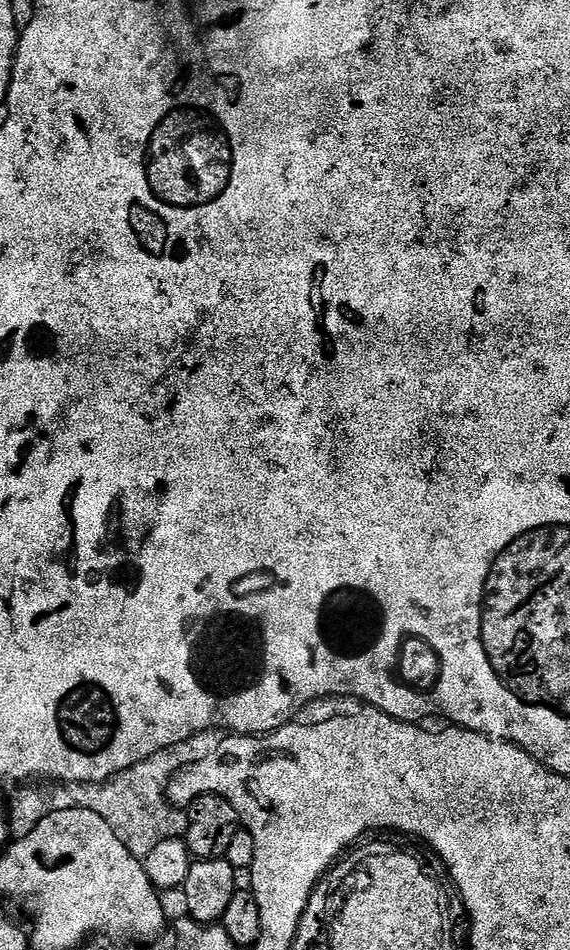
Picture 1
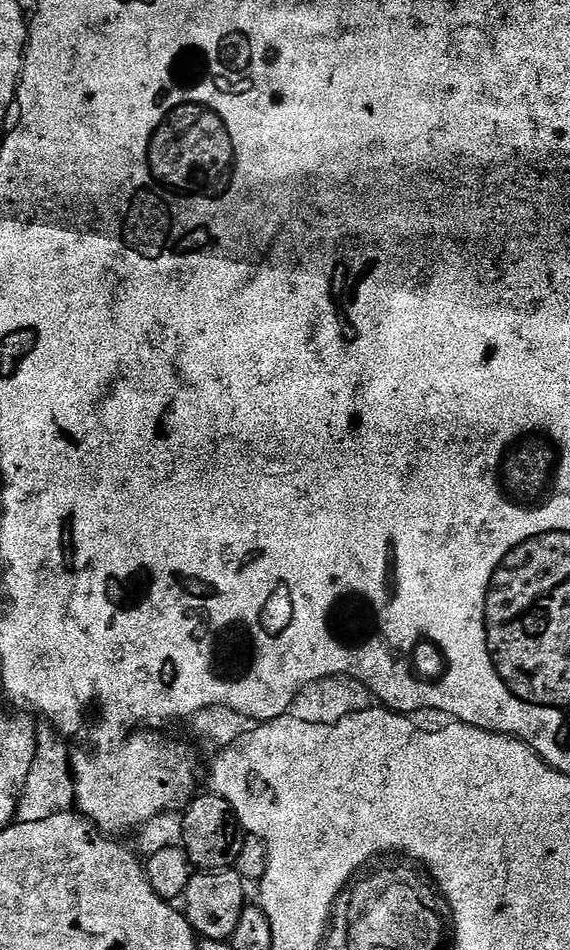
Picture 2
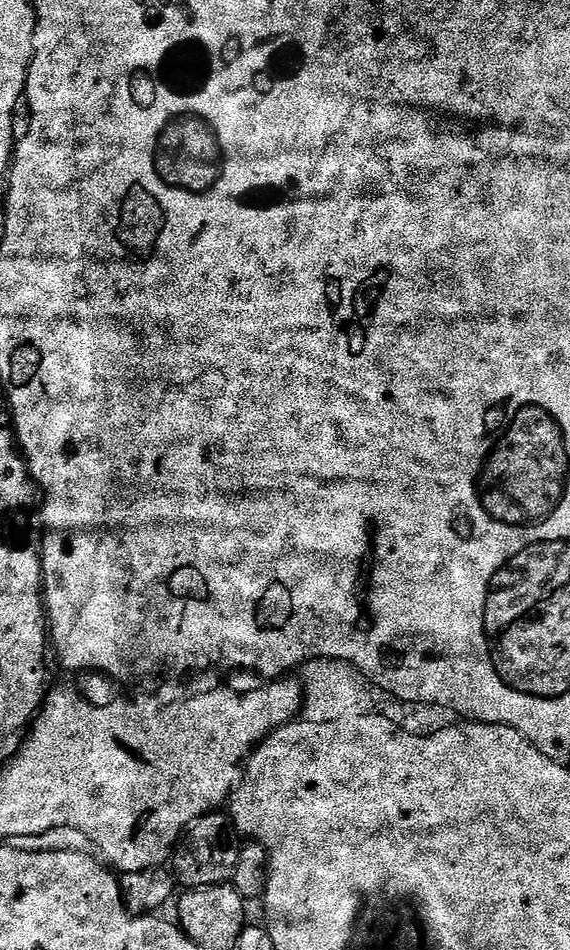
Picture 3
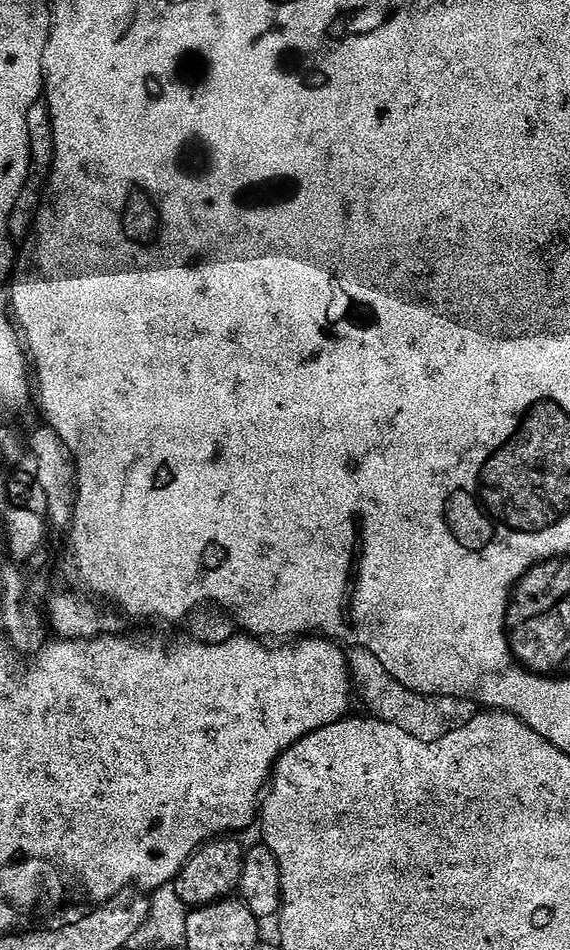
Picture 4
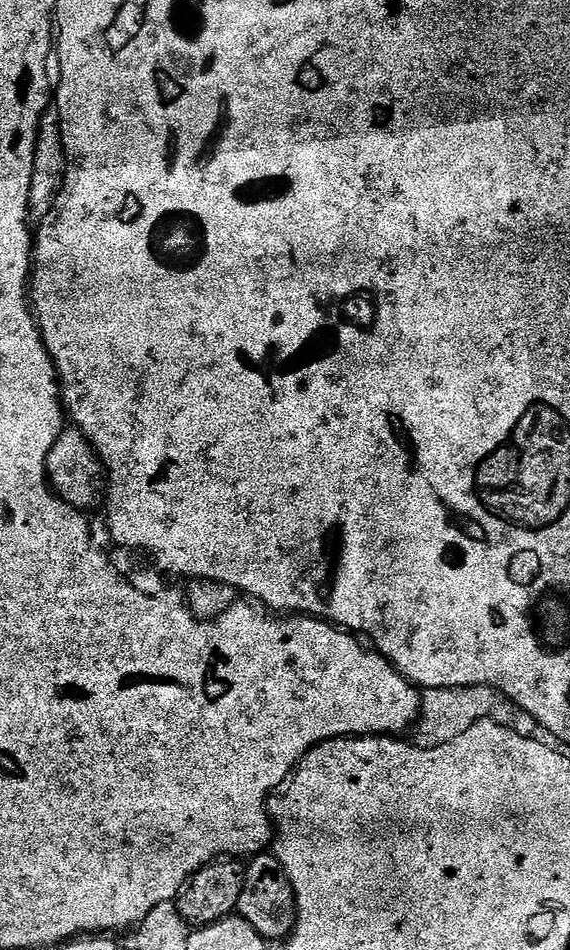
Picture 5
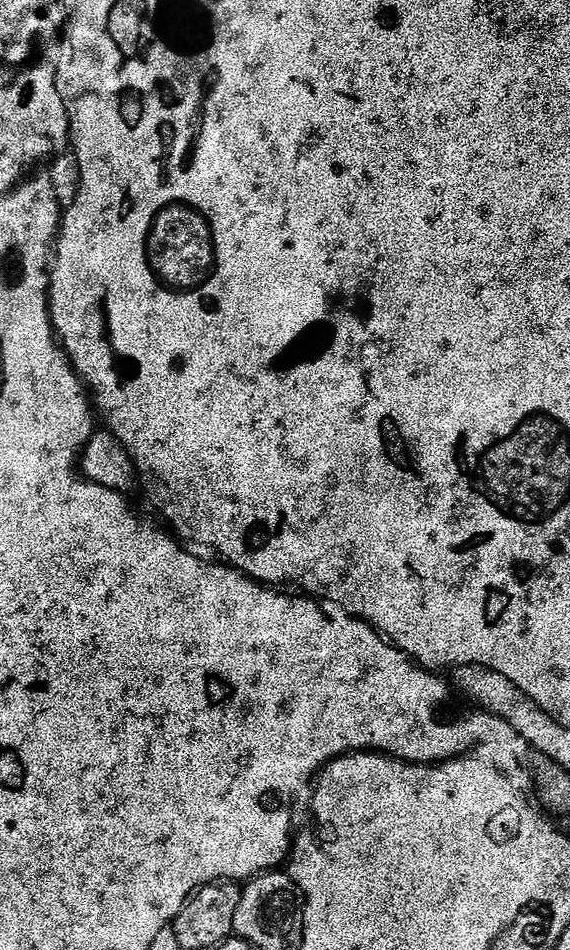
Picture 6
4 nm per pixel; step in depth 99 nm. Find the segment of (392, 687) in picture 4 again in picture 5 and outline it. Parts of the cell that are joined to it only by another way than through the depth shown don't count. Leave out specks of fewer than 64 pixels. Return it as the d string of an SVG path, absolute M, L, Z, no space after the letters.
M475 684L474 687L427 688L423 691L420 717L416 723L417 745L424 748L444 745L482 720L496 721L526 738L545 741L548 736L541 724L508 696L487 684Z

